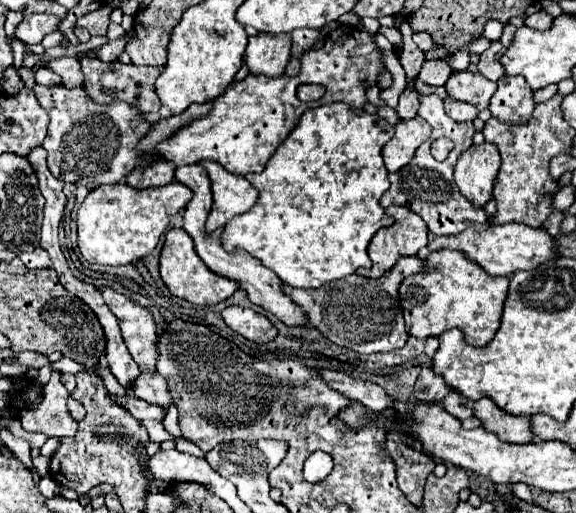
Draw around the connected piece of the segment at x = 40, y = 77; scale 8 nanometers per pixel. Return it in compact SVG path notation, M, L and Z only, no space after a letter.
M40 67L35 72L35 80L37 84L44 86L61 84L61 78L58 75L56 75L54 72L50 71L50 69L45 67Z

